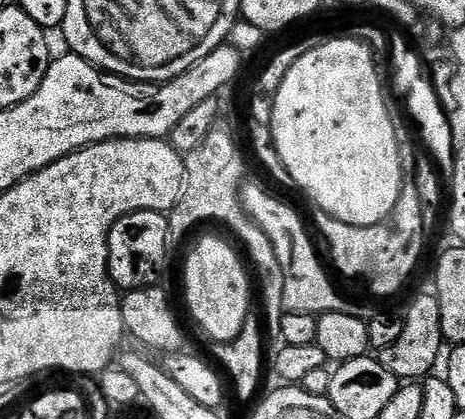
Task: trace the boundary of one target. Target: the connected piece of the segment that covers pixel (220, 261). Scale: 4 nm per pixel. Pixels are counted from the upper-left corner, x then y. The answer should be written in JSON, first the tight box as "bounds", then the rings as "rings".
{"bounds":[183,237,252,343],"rings":[[[203,237],[195,245],[195,250],[187,257],[187,266],[183,269],[183,285],[187,288],[187,305],[195,316],[195,321],[212,337],[212,342],[226,343],[241,331],[245,319],[252,312],[251,285],[247,282],[247,273],[243,270],[244,258],[234,253],[219,237]]]}

